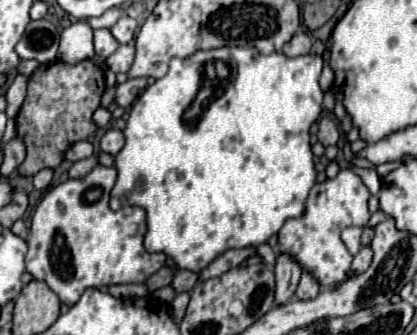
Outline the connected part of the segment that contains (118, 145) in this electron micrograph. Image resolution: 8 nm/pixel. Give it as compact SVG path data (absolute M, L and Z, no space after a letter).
M116 128L108 130L102 136L102 140L100 140L100 150L102 152L108 152L112 156L116 156L122 150L122 146L124 146L124 134L120 130L116 130Z

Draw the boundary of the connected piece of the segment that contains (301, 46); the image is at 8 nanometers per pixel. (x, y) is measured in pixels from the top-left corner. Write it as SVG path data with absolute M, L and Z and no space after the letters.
M298 32L284 48L282 52L286 56L302 56L302 54L308 54L312 48L312 38L306 34L306 32Z

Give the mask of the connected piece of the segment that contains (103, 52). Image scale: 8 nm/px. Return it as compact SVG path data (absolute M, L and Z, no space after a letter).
M94 30L94 50L96 50L96 56L108 58L116 48L118 48L118 42L114 40L110 30Z

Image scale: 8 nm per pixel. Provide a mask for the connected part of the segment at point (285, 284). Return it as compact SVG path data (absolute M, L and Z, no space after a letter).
M280 252L276 258L274 272L276 272L276 302L284 304L286 300L290 300L294 296L302 268L290 254Z

